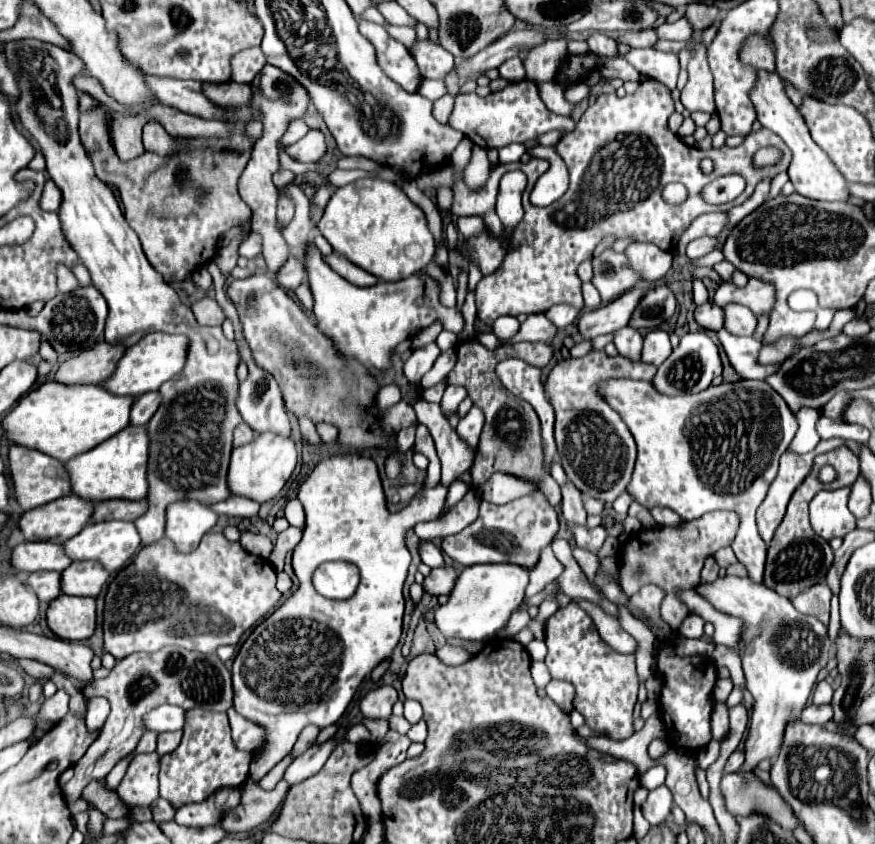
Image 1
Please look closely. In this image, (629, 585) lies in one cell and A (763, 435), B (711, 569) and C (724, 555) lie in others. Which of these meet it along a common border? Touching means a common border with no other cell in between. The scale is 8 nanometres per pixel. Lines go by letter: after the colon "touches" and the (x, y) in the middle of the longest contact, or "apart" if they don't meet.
A: touches (721, 510)
B: touches (703, 566)
C: touches (721, 548)

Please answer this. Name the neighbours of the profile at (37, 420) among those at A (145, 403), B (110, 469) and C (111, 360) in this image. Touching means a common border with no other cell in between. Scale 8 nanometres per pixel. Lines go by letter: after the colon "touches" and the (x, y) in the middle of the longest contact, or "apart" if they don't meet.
A: touches (130, 411)
B: touches (98, 444)
C: touches (75, 383)

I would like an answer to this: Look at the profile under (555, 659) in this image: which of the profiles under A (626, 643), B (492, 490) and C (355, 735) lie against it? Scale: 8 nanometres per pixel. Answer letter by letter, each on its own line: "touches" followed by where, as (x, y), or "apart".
A: touches (599, 631)
B: apart
C: apart

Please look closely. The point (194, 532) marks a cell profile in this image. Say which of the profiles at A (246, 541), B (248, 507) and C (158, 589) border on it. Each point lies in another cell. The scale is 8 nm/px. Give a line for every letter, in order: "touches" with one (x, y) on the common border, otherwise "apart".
A: apart
B: touches (214, 510)
C: touches (190, 550)

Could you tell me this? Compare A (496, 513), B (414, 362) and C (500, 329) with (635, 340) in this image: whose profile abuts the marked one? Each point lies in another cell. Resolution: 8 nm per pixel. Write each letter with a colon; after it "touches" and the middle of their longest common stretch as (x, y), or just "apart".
A: apart
B: apart
C: apart

